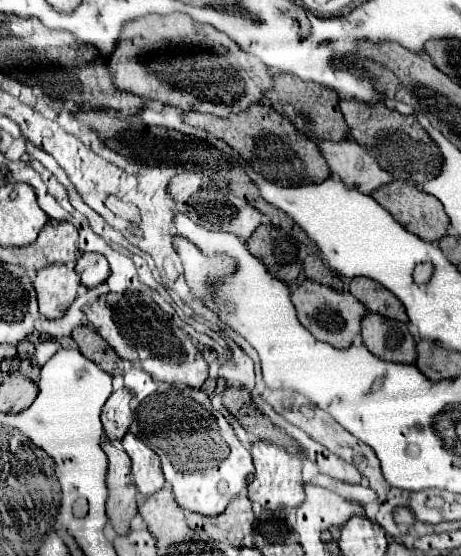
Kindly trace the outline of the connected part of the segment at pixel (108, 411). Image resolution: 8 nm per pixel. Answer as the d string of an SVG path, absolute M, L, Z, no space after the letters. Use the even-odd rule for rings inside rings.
M127 387L111 393L111 397L107 399L107 403L103 407L101 421L103 421L105 437L109 441L115 441L115 439L123 439L125 437L125 433L129 431L129 425L133 421L131 391Z

